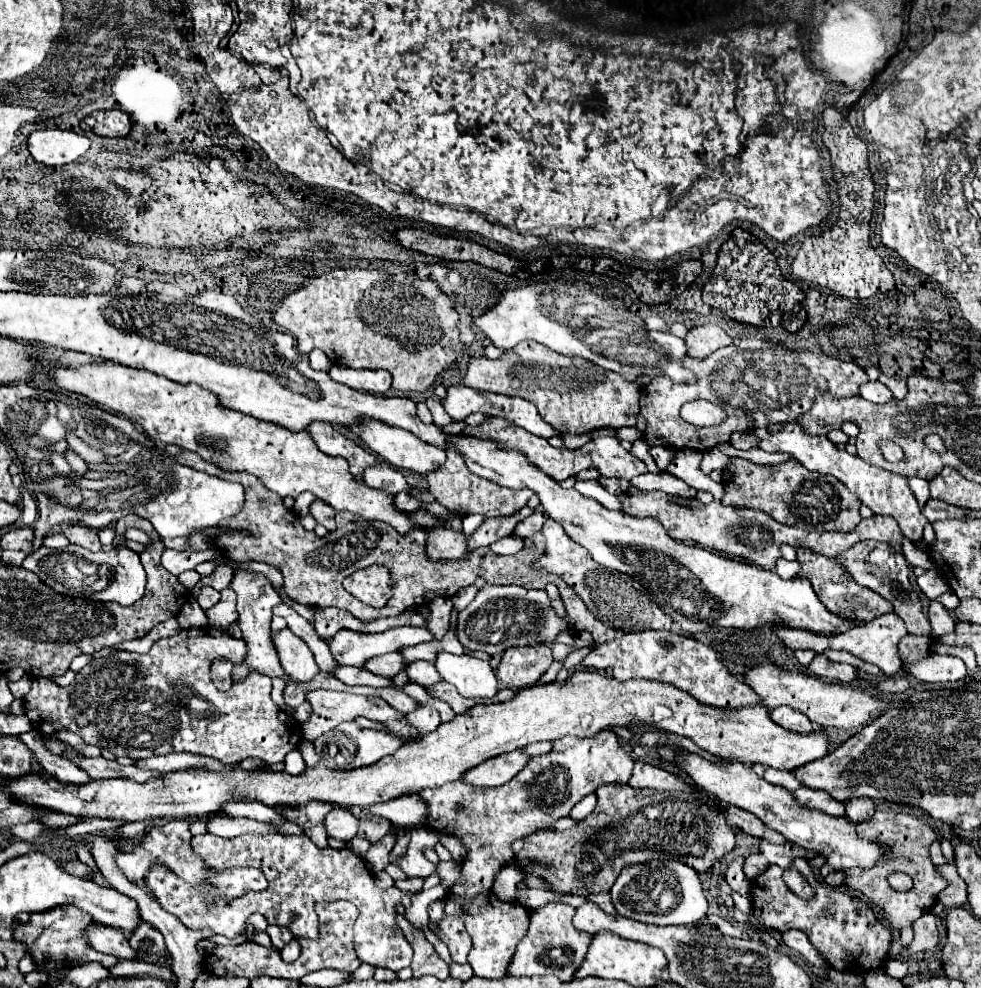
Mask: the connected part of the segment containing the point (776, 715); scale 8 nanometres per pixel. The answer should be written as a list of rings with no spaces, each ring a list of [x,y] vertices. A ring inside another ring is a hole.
[[[778,707],[770,713],[770,719],[776,723],[776,725],[782,725],[784,729],[788,731],[794,731],[794,733],[804,733],[808,735],[812,731],[812,723],[810,719],[804,715],[804,713],[798,713],[790,707]]]

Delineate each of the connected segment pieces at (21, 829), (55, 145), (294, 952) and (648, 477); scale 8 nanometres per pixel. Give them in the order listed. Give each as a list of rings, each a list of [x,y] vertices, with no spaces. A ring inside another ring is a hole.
[[[30,821],[30,823],[24,823],[24,825],[16,825],[12,829],[12,835],[16,839],[28,841],[28,843],[34,843],[42,833],[44,833],[44,825],[40,825],[38,821]]]
[[[46,129],[46,131],[34,131],[28,137],[28,151],[30,155],[50,167],[66,165],[82,157],[90,147],[88,137],[78,135],[74,131],[62,131],[62,129]]]
[[[293,939],[290,943],[286,944],[281,950],[280,955],[287,963],[294,962],[301,953],[301,947],[297,939]]]
[[[666,471],[644,473],[634,477],[630,483],[642,491],[663,491],[679,497],[696,497],[696,489]]]

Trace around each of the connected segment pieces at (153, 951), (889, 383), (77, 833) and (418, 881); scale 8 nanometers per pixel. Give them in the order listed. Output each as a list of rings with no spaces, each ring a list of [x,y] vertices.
[[[140,923],[138,929],[130,935],[128,941],[142,955],[158,955],[158,957],[162,957],[166,953],[166,943],[164,943],[162,933],[158,929],[154,929],[152,925],[148,925],[148,923]]]
[[[880,375],[880,381],[894,393],[896,399],[902,399],[906,395],[906,381],[904,379],[892,379],[886,375]]]
[[[82,819],[70,827],[66,827],[66,835],[68,837],[84,837],[88,833],[102,833],[102,831],[108,831],[108,829],[114,829],[114,827],[120,827],[124,825],[124,821],[98,821],[98,819]]]
[[[410,878],[407,880],[395,881],[394,886],[404,892],[416,894],[422,891],[423,884],[423,878]]]

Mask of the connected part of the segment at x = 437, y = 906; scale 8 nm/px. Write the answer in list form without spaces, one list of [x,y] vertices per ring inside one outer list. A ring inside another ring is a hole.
[[[437,900],[433,902],[428,907],[428,914],[429,914],[429,928],[433,932],[438,931],[438,923],[437,921],[440,921],[441,917],[444,914],[444,903],[441,900]]]

